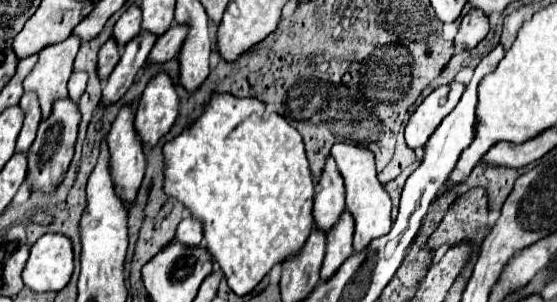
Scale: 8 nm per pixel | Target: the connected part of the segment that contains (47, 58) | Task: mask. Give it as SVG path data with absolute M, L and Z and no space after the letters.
M72 34L64 42L52 44L40 52L40 60L34 70L24 80L26 92L36 92L40 98L42 118L50 116L52 102L56 98L66 98L68 88L66 82L72 74L72 64L78 54L80 40Z

